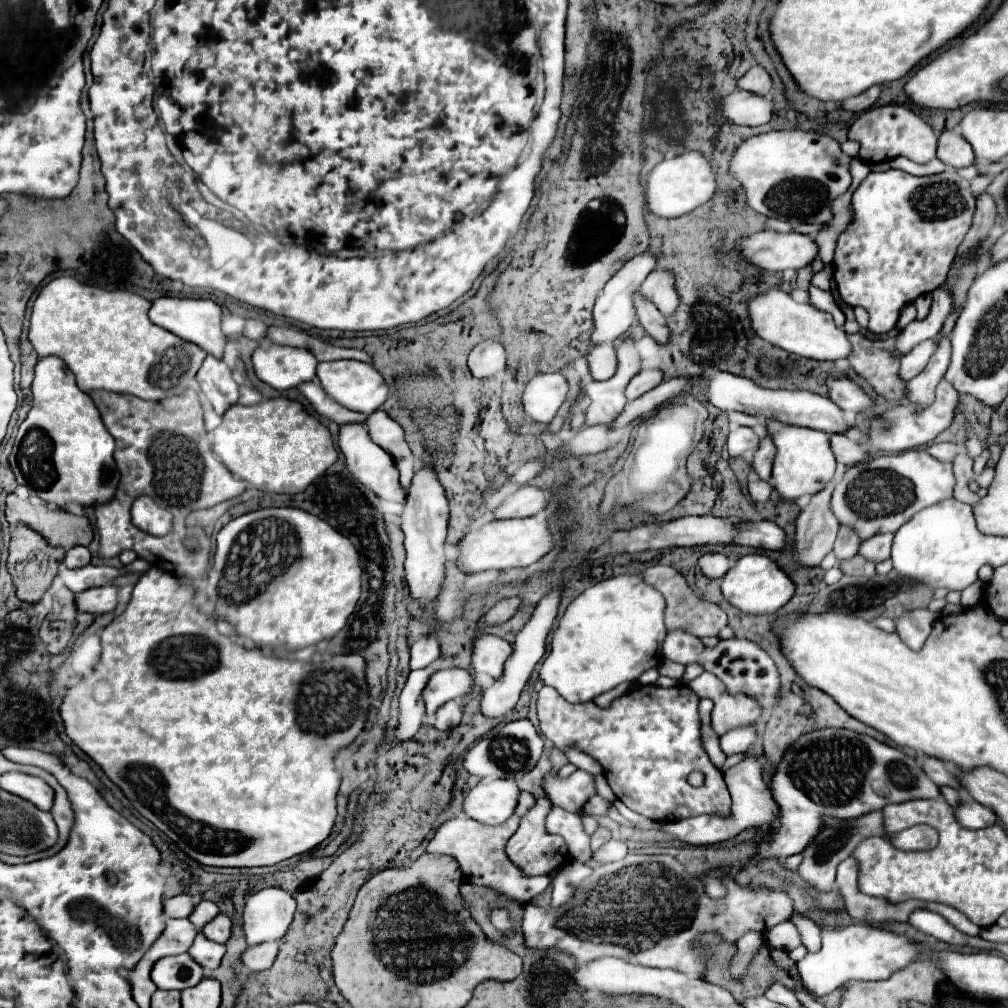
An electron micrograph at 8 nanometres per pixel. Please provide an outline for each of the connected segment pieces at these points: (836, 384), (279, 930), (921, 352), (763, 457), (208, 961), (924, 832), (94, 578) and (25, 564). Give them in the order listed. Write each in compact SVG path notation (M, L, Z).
M831 374L827 378L827 388L829 400L849 414L865 412L871 408L871 398L861 390L861 386L857 386L849 378L839 378L837 374Z
M263 888L255 892L243 912L243 930L247 944L277 942L287 932L295 912L295 900L291 892L281 888Z
M925 340L923 344L917 344L907 356L901 356L899 376L903 380L915 378L927 366L927 360L933 356L935 348L937 348L937 342L935 340Z
M765 436L757 448L757 452L753 454L753 468L757 472L757 476L761 480L771 478L771 466L773 466L773 458L775 458L775 444L771 440L771 436Z
M199 934L189 950L191 958L201 964L205 970L215 970L219 968L221 960L223 960L223 954L225 954L225 946L223 944L217 944L217 942L211 942L207 940L203 934Z
M927 824L907 828L907 830L891 836L893 846L897 846L901 850L929 850L929 848L937 846L937 840L939 840L939 834L935 832L935 828L931 828Z
M89 564L89 566L83 566L83 568L75 568L75 570L61 570L59 578L71 592L81 594L87 588L109 584L119 574L121 572L113 566L93 566L93 564Z
M19 524L13 534L11 534L11 544L9 544L9 574L17 586L17 596L23 602L35 604L37 600L43 598L43 594L49 590L53 578L57 576L57 568L61 564L65 556L63 548L51 548L37 532L33 532L31 528Z

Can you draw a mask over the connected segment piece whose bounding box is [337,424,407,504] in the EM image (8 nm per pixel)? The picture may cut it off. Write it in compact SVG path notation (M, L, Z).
M345 424L345 426L341 426L339 442L337 444L339 444L341 452L345 454L347 468L359 478L361 484L365 484L371 492L375 492L383 500L391 500L391 502L397 502L397 504L405 504L407 492L399 484L399 472L397 472L397 468L391 466L393 464L393 458L369 438L367 430L361 424Z

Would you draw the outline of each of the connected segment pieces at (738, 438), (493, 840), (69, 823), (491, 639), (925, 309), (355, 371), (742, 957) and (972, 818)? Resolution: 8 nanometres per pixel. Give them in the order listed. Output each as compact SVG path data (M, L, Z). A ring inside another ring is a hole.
M739 426L737 430L729 432L729 438L727 438L727 450L731 456L749 454L757 448L757 444L759 444L759 436L755 434L753 428L747 428L747 426Z
M521 792L519 796L519 804L513 812L513 816L497 826L487 826L487 824L479 824L477 820L471 820L467 816L459 816L453 820L447 820L439 826L435 838L429 842L427 852L435 852L435 854L449 854L453 856L465 878L471 884L479 884L479 886L487 886L487 888L495 888L499 892L503 892L505 896L513 898L513 900L521 900L527 902L527 898L535 898L537 894L541 894L549 884L551 878L549 876L527 876L517 864L513 864L509 860L509 856L505 854L505 844L509 842L509 838L515 834L519 820L523 818L523 814L527 814L535 804L533 794L529 792Z
M45 778L45 782L55 790L55 806L51 810L57 826L59 826L59 840L55 846L51 846L49 850L45 850L47 856L53 856L57 854L69 840L69 832L73 828L73 822L75 822L75 814L73 814L73 808L71 808L71 802L69 802L69 796L67 792L59 786L59 782L55 778Z
M481 636L473 646L475 672L487 674L493 680L503 676L503 664L511 656L511 644L497 636Z
M931 294L919 296L919 298L915 300L915 306L917 306L917 318L919 318L919 320L927 318L927 314L929 314L929 306L931 306Z
M357 360L319 362L317 364L317 378L319 378L323 390L335 402L339 402L345 408L351 408L355 412L363 412L363 414L373 414L375 410L379 410L389 394L389 388L387 388L387 382L383 380L383 376L371 364L357 362Z
M747 932L739 938L737 942L737 954L731 962L731 974L736 980L740 980L743 976L743 970L747 968L747 964L751 962L751 958L757 954L759 948L756 945L761 945L760 935L756 932Z
M963 800L955 808L955 816L961 826L971 828L971 830L973 828L979 830L979 828L987 828L987 826L997 824L997 816L991 812L991 808L983 808L983 804L979 804L975 800L971 800L971 802Z

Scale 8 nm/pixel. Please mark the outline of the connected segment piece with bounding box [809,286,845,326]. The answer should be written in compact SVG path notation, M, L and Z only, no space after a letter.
M815 286L809 288L809 294L811 294L811 304L823 312L829 312L833 318L835 318L835 324L837 326L843 326L845 324L845 314L841 312L841 308L835 304L831 292L823 292Z

